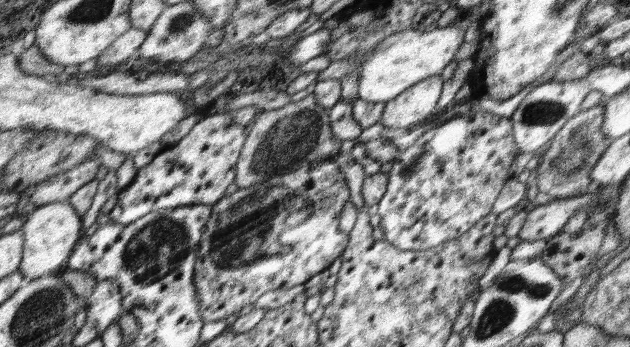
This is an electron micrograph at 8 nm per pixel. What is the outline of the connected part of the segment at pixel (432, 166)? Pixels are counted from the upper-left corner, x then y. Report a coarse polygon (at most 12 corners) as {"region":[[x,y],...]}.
{"region":[[485,111],[393,159],[383,239],[426,251],[492,211],[518,155]]}

